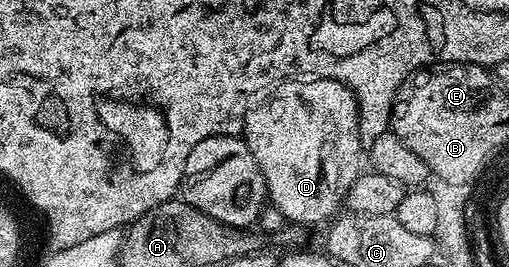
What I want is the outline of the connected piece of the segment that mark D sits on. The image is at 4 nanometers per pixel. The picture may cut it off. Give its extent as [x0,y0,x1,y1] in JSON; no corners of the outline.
[244,78,364,226]

